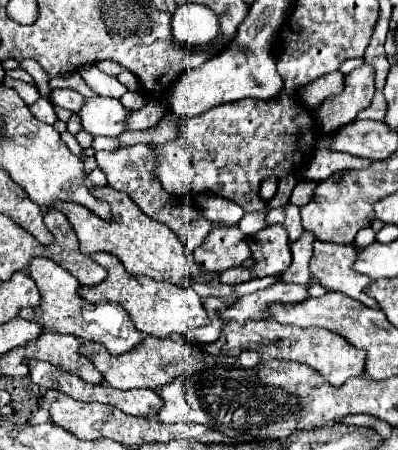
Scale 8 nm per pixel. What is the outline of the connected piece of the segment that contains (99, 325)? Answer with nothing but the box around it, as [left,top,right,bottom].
[19,259,145,355]

